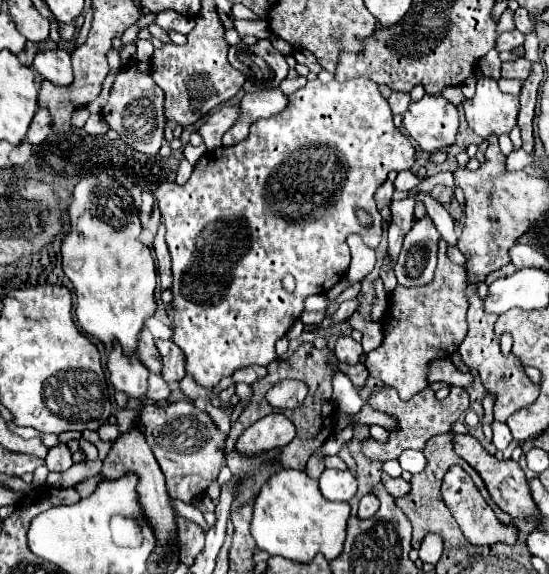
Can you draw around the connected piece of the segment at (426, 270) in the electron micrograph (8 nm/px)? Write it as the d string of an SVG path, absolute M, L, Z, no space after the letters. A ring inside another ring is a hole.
M431 217L415 221L413 229L405 235L403 249L395 265L395 277L399 285L415 287L433 281L437 265L437 241L439 233Z

